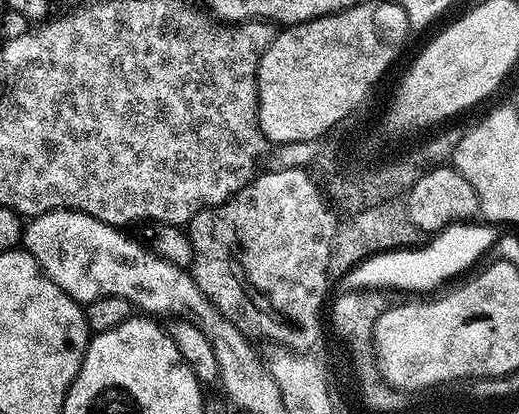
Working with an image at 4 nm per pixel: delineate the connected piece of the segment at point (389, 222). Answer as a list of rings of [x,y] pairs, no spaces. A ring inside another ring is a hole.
[[[401,202],[385,203],[384,205],[372,205],[372,209],[364,209],[364,213],[356,213],[345,220],[346,224],[339,226],[334,233],[334,241],[330,245],[330,256],[328,257],[328,276],[331,280],[345,280],[346,275],[354,267],[374,255],[382,255],[386,251],[401,251],[423,246],[424,232],[412,217],[408,217],[405,206]]]

